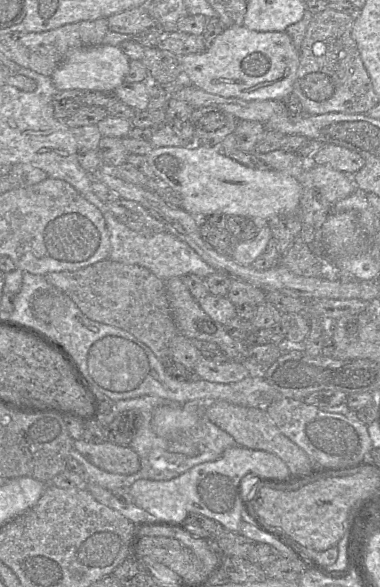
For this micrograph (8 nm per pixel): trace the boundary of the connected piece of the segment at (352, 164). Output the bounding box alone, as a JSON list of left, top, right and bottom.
[311,144,364,176]

